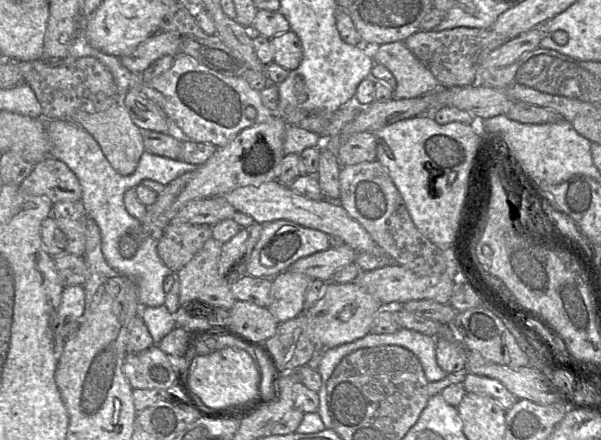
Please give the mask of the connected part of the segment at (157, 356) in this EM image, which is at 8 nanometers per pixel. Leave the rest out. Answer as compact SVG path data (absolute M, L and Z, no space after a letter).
M153 345L138 354L126 354L123 373L133 389L168 389L178 383L166 354Z

